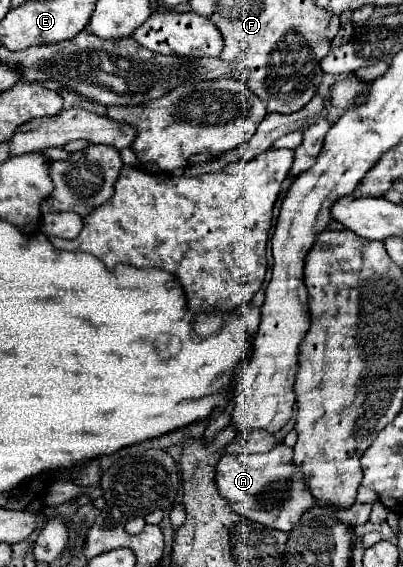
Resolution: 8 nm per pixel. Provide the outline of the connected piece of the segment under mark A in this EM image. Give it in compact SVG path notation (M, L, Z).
M277 443L275 449L261 455L223 455L215 467L215 485L235 513L279 531L291 531L313 505L307 483L293 463L293 449L283 443Z

